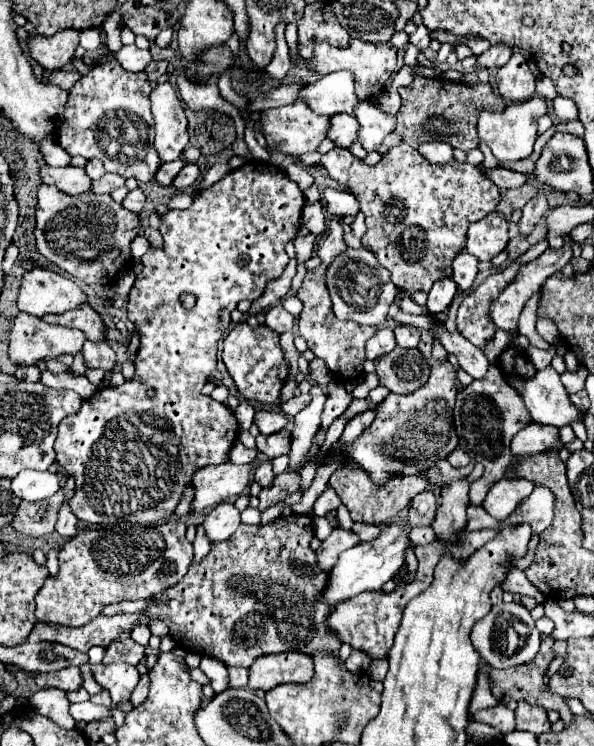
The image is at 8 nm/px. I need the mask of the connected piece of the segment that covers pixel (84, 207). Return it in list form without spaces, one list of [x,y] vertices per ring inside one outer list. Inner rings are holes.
[[[42,184],[38,188],[38,204],[36,204],[36,246],[42,256],[46,256],[52,264],[66,270],[76,280],[92,286],[96,292],[102,292],[102,288],[114,280],[114,276],[128,268],[132,264],[130,258],[130,242],[140,232],[140,220],[134,212],[126,210],[120,202],[114,202],[110,194],[92,194],[82,192],[82,196],[68,196],[60,192],[58,188]]]

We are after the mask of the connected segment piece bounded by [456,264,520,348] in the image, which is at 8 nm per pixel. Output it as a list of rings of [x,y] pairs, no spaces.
[[[510,264],[502,272],[496,272],[494,276],[488,276],[476,290],[470,290],[458,310],[456,316],[456,330],[466,340],[474,342],[478,348],[482,348],[486,338],[490,338],[496,330],[494,322],[488,318],[490,302],[498,298],[498,294],[516,278],[520,266]]]

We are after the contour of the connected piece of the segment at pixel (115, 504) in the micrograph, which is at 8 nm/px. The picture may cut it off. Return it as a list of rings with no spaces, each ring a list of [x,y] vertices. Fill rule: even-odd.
[[[246,162],[240,168],[228,172],[220,182],[216,182],[214,186],[202,190],[190,208],[186,210],[168,210],[166,214],[160,216],[160,234],[162,234],[162,248],[150,248],[142,258],[142,272],[136,276],[136,282],[128,294],[128,302],[126,302],[126,310],[128,310],[128,320],[136,326],[136,332],[140,336],[140,348],[136,352],[136,376],[130,382],[124,382],[118,388],[102,388],[96,390],[88,400],[82,402],[82,408],[78,414],[68,416],[60,422],[58,426],[58,438],[54,444],[54,452],[56,452],[56,462],[76,480],[76,492],[74,496],[68,500],[68,506],[72,510],[74,516],[78,516],[80,522],[86,524],[114,524],[114,522],[130,522],[130,524],[142,524],[142,526],[152,526],[152,524],[162,524],[166,522],[172,514],[176,504],[180,502],[180,496],[184,492],[186,486],[190,486],[190,480],[194,476],[194,472],[198,468],[204,468],[208,464],[222,464],[228,460],[230,448],[238,436],[238,424],[236,418],[232,414],[232,410],[216,400],[212,400],[210,396],[202,394],[204,384],[208,382],[210,374],[216,368],[216,354],[218,354],[218,340],[222,338],[224,330],[230,326],[230,312],[238,306],[238,302],[242,300],[256,300],[262,296],[266,284],[274,278],[280,278],[286,264],[288,264],[288,254],[284,252],[284,246],[288,240],[292,240],[300,228],[300,214],[302,214],[302,206],[304,206],[304,194],[298,188],[296,182],[292,182],[284,170],[280,170],[278,166],[272,166],[268,162]],[[182,292],[190,292],[196,296],[196,306],[192,310],[182,308],[178,296]],[[146,390],[156,390],[156,396],[148,398]]]

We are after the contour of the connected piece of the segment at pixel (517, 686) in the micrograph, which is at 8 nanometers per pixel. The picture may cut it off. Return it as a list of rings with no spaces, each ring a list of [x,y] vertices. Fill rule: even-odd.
[[[542,634],[540,638],[542,638],[542,646],[540,646],[540,652],[536,654],[536,660],[532,660],[528,664],[522,664],[522,666],[516,666],[516,668],[492,670],[492,694],[496,696],[498,702],[508,702],[508,700],[516,700],[518,702],[518,700],[524,700],[524,702],[528,702],[532,706],[542,706],[546,710],[558,710],[562,720],[568,724],[572,720],[572,712],[570,712],[568,704],[562,700],[562,696],[548,692],[544,688],[544,682],[542,682],[544,672],[546,672],[548,664],[554,658],[554,654],[552,654],[554,652],[554,640],[552,640],[552,636],[546,636],[546,634]]]

